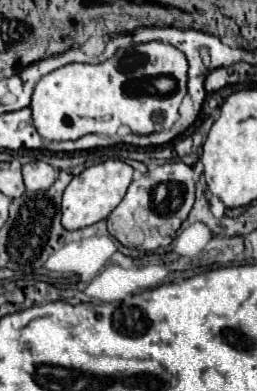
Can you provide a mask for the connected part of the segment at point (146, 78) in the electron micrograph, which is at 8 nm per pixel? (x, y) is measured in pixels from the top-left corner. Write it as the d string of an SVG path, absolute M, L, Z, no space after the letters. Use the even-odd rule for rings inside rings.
M148 41L144 45L136 45L136 49L118 49L114 57L98 65L88 65L88 63L64 65L44 75L36 83L30 103L32 123L36 131L48 141L80 139L82 135L88 133L116 135L118 127L122 125L130 127L132 133L138 135L170 129L172 123L178 119L178 107L186 97L186 79L188 79L186 71L188 71L188 61L184 53L178 51L174 45L162 41Z

